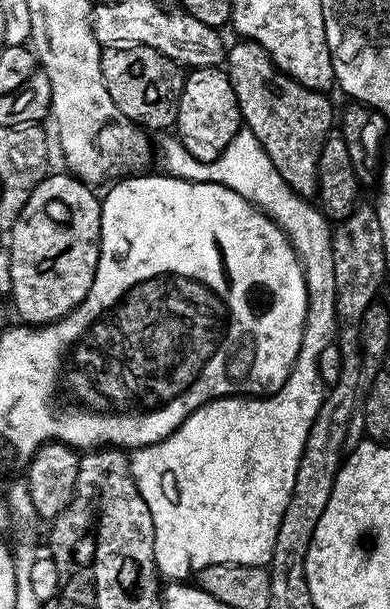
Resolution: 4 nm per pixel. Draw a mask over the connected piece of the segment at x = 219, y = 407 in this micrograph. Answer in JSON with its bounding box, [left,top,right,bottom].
[130,128,339,580]

